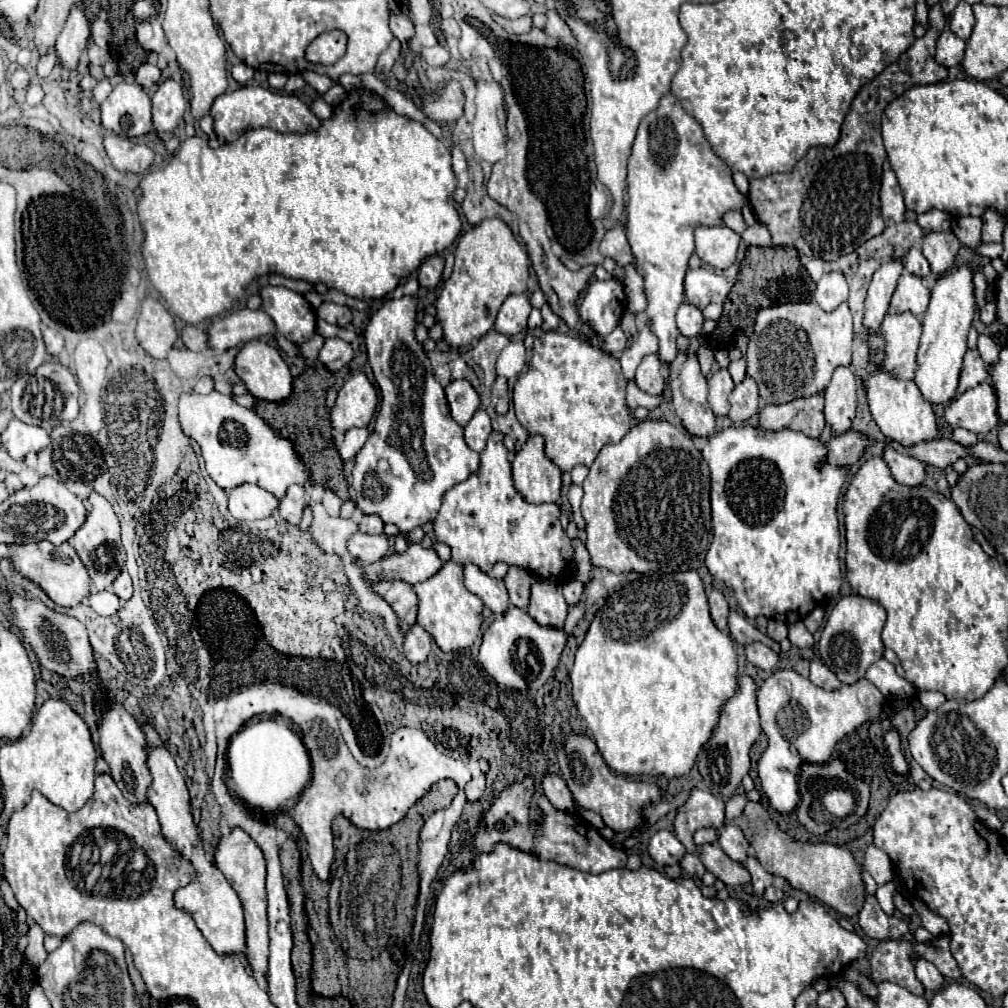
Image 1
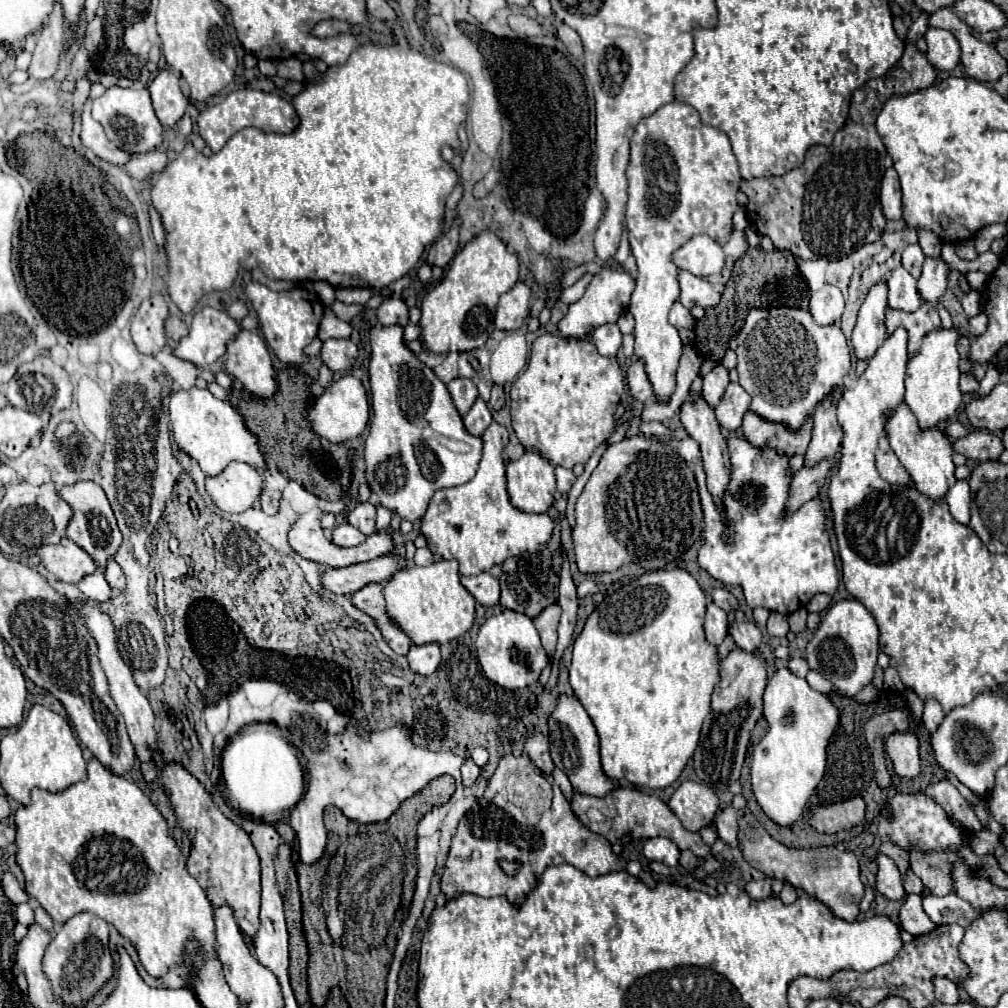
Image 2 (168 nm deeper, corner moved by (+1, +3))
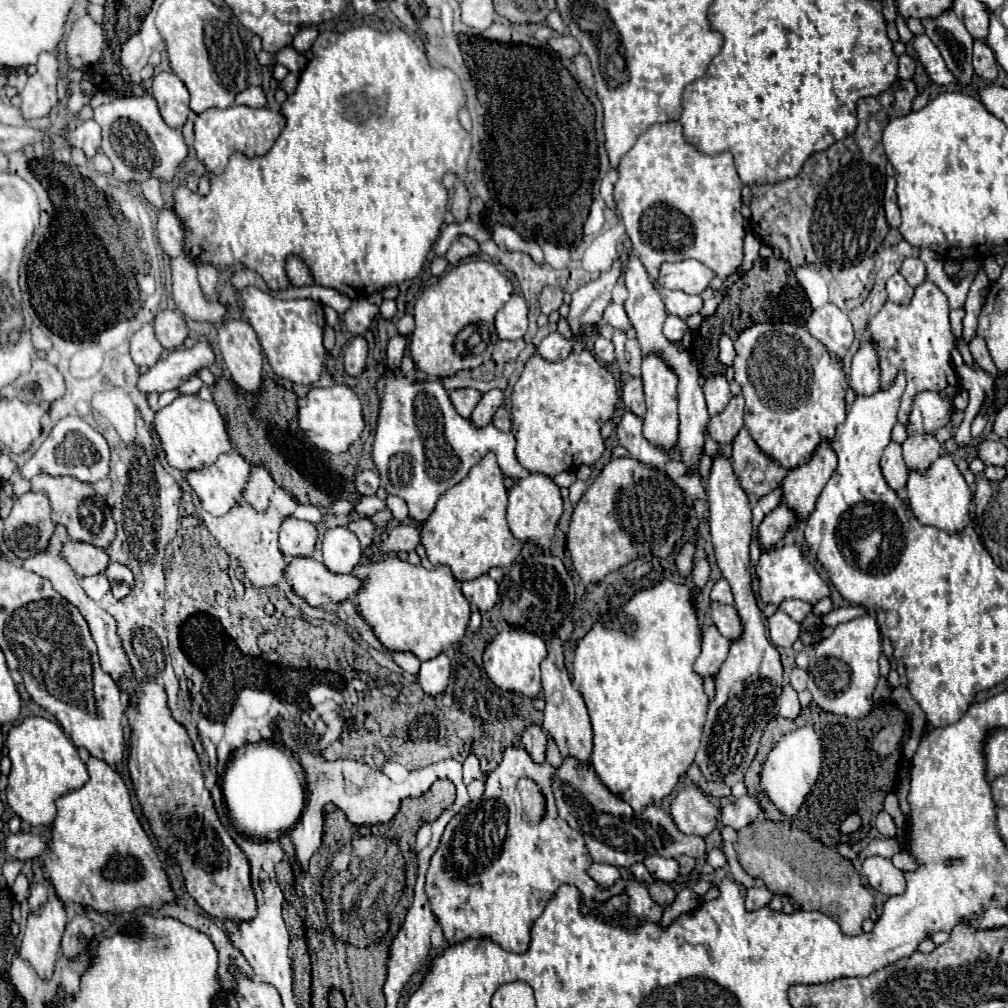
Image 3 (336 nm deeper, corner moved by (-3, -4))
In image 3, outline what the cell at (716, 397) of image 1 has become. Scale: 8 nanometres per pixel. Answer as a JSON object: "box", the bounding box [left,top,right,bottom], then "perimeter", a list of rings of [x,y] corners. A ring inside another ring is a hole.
{"box":[704,375,732,415],"perimeter":[[[716,375],[716,377],[706,379],[704,397],[706,397],[706,407],[708,407],[710,415],[722,413],[724,407],[728,405],[728,401],[732,399],[732,393],[730,393],[726,377],[724,375]]]}

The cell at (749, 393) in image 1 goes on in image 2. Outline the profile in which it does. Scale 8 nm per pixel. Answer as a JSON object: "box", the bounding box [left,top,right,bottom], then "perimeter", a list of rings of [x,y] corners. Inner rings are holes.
{"box":[714,384,750,430],"perimeter":[[[730,384],[720,400],[720,404],[714,408],[716,422],[724,430],[738,430],[742,424],[742,416],[750,408],[750,396],[740,384]]]}

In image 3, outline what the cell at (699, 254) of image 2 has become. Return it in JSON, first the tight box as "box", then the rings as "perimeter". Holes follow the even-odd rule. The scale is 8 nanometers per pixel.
{"box":[656,259,714,295],"perimeter":[[[684,259],[678,263],[664,263],[660,267],[660,281],[656,285],[700,295],[712,279],[714,271],[710,267],[696,259]]]}

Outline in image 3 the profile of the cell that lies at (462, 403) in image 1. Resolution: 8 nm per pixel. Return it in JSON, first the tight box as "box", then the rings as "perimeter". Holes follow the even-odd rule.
{"box":[448,387,482,419],"perimeter":[[[472,387],[452,389],[452,391],[448,391],[448,395],[450,395],[452,405],[456,407],[456,411],[458,411],[464,419],[470,419],[474,407],[478,405],[478,401],[480,401],[480,397],[482,397],[482,393],[476,391],[476,389],[472,389]]]}

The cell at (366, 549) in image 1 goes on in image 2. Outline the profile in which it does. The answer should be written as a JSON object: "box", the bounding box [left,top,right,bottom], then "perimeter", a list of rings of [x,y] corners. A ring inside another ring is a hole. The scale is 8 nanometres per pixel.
{"box":[332,522,364,548],"perimeter":[[[348,522],[344,524],[338,524],[332,532],[332,542],[336,546],[342,546],[342,548],[350,548],[350,546],[358,546],[360,542],[364,542],[364,534],[360,534],[360,530],[356,530],[354,526],[350,526]]]}

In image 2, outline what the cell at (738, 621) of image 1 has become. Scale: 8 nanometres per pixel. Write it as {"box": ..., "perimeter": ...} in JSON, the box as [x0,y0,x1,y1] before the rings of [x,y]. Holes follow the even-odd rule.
{"box":[710,586,738,612],"perimeter":[[[724,586],[714,588],[714,590],[710,592],[710,598],[712,598],[712,602],[716,602],[716,606],[720,606],[724,612],[730,612],[730,610],[736,610],[736,608],[738,608],[736,598],[734,598],[734,596],[728,592],[728,588],[724,588]]]}

